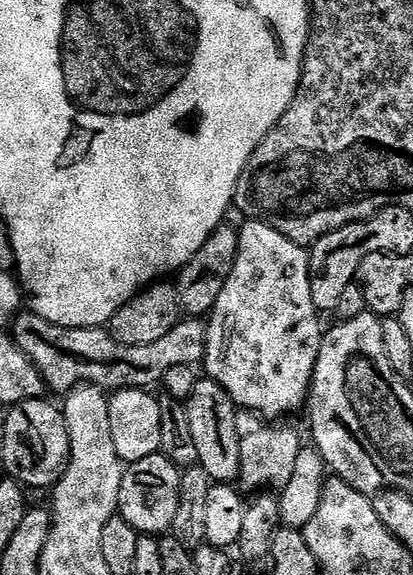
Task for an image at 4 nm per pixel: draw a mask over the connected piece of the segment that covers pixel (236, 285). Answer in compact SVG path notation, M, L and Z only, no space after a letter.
M248 221L243 225L245 227L241 226L239 228L240 244L238 245L238 257L234 261L234 269L230 273L230 277L226 277L226 286L222 288L222 293L218 293L218 301L214 304L206 319L208 344L206 345L202 367L203 370L208 370L205 371L207 378L213 379L218 385L222 385L222 389L226 389L228 396L236 402L237 408L245 411L255 411L257 415L263 415L269 421L280 421L285 418L283 415L292 415L299 407L301 410L307 404L322 342L321 316L314 305L314 297L310 297L309 252L294 241L290 241L290 237L278 233L278 229L274 229L270 225L255 221Z

